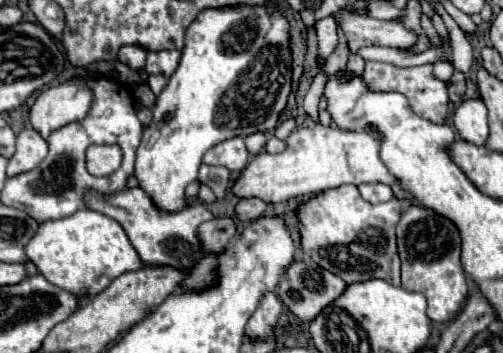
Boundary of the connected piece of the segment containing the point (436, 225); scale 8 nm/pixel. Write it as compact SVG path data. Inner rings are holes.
M411 205L397 225L397 245L401 257L401 283L407 291L417 291L427 297L427 315L431 321L447 323L455 319L467 299L465 273L459 263L461 237L457 227L419 205Z

